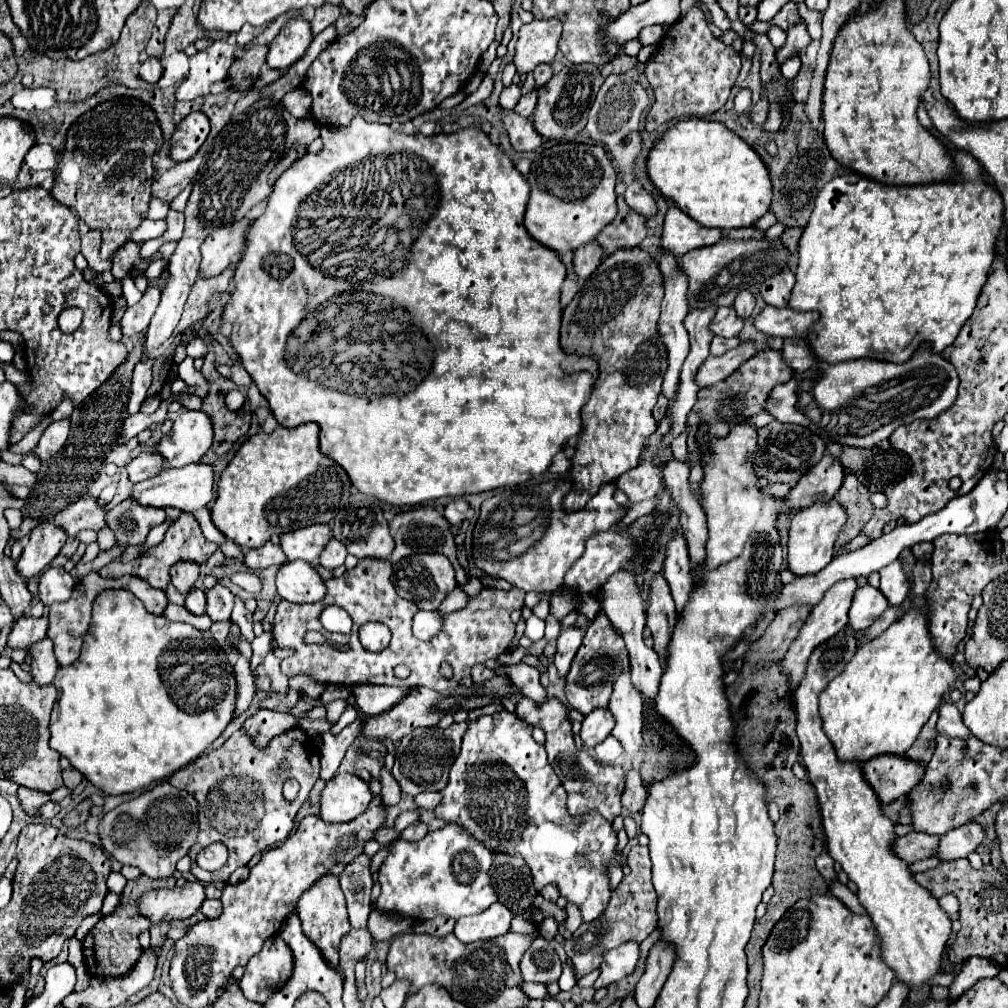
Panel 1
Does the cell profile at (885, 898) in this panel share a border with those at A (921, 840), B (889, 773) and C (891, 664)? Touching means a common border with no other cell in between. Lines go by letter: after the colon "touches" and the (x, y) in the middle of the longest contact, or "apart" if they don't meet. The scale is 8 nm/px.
A: touches (895, 854)
B: touches (869, 786)
C: touches (822, 720)

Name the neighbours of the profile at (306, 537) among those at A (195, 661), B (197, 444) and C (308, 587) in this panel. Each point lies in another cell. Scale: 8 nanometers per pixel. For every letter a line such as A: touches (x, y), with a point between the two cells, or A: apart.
A: apart
B: apart
C: touches (301, 560)

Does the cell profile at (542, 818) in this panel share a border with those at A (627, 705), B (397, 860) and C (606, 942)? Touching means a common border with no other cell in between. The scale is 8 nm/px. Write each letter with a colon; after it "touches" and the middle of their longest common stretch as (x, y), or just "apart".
A: apart
B: touches (472, 835)
C: touches (603, 913)

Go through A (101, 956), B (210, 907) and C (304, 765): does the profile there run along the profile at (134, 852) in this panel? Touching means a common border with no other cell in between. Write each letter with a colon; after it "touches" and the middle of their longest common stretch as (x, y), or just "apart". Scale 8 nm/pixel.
A: touches (155, 878)
B: apart
C: touches (197, 810)

